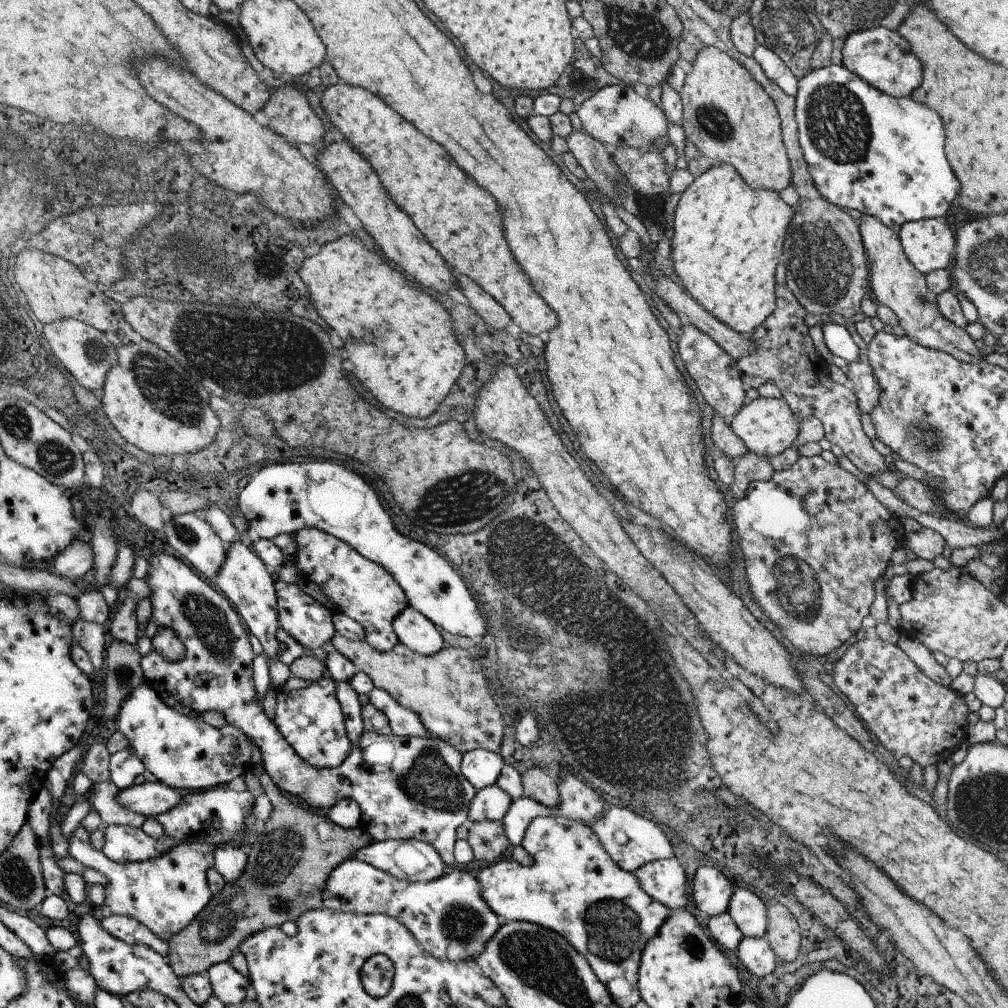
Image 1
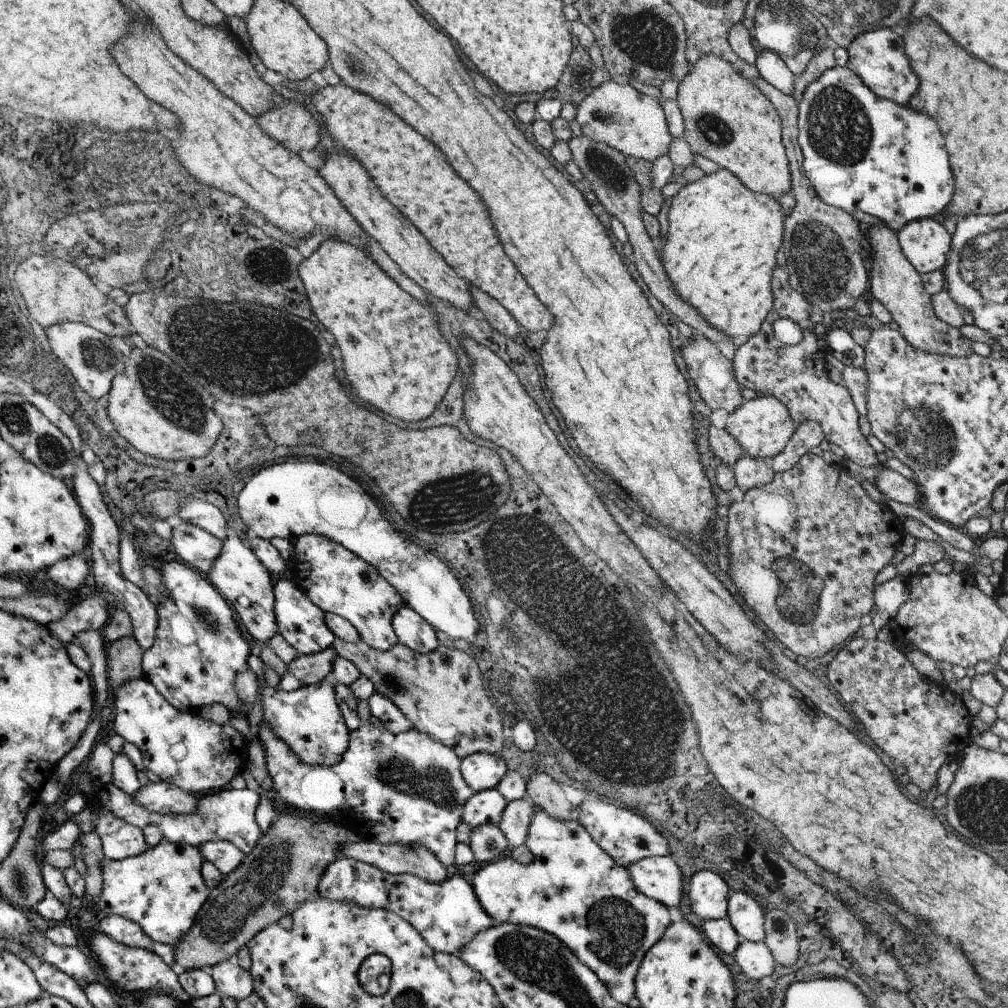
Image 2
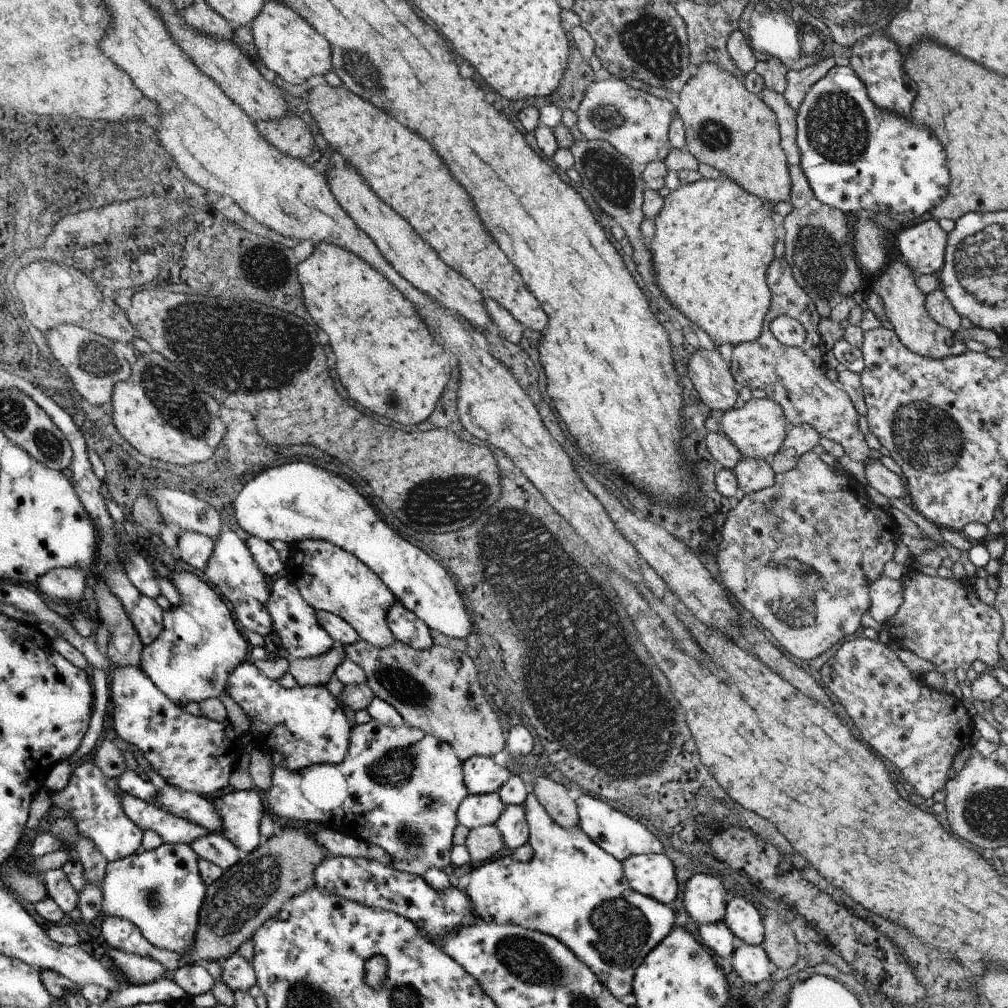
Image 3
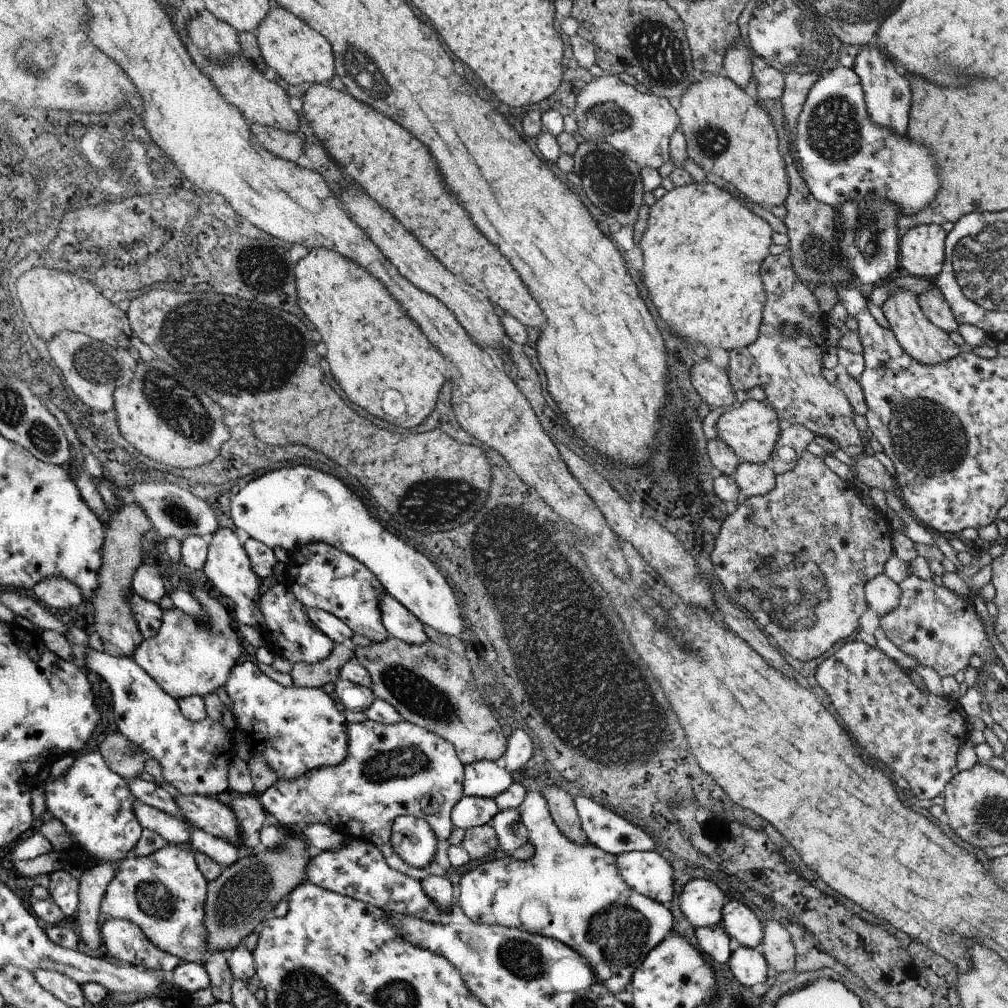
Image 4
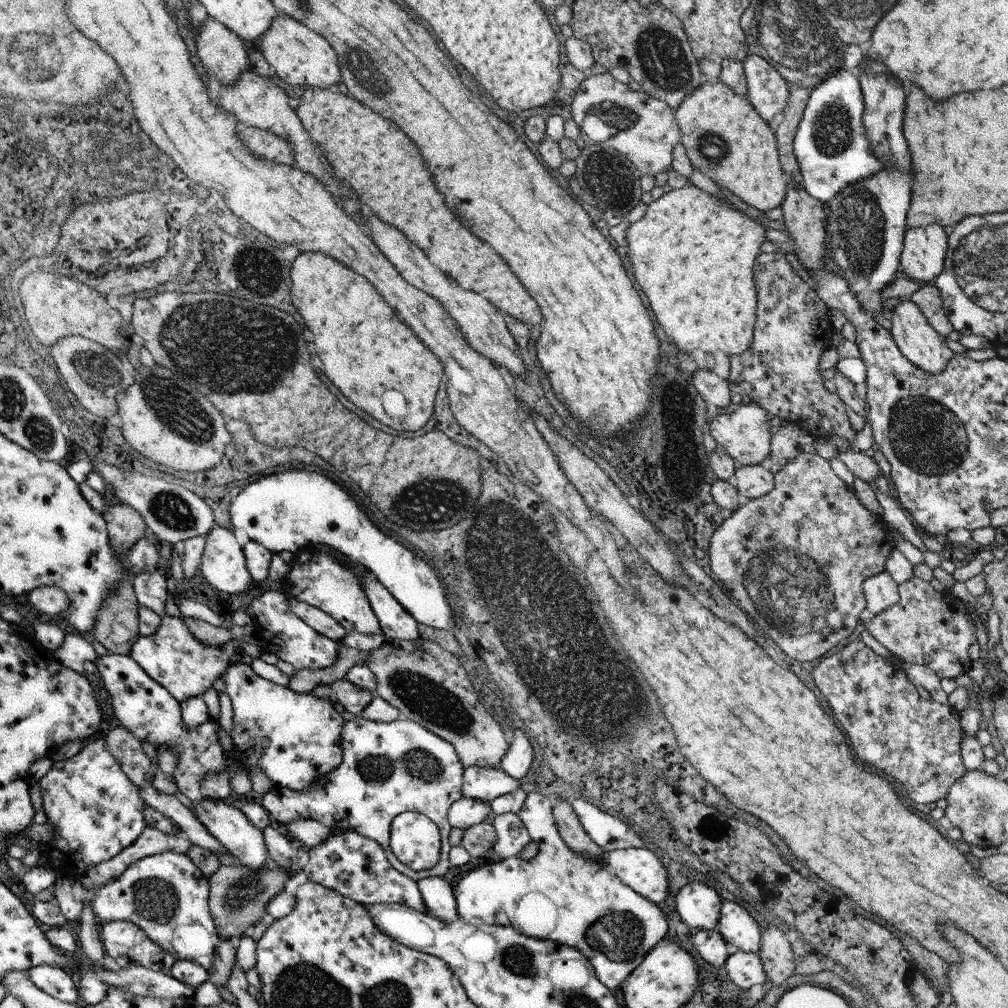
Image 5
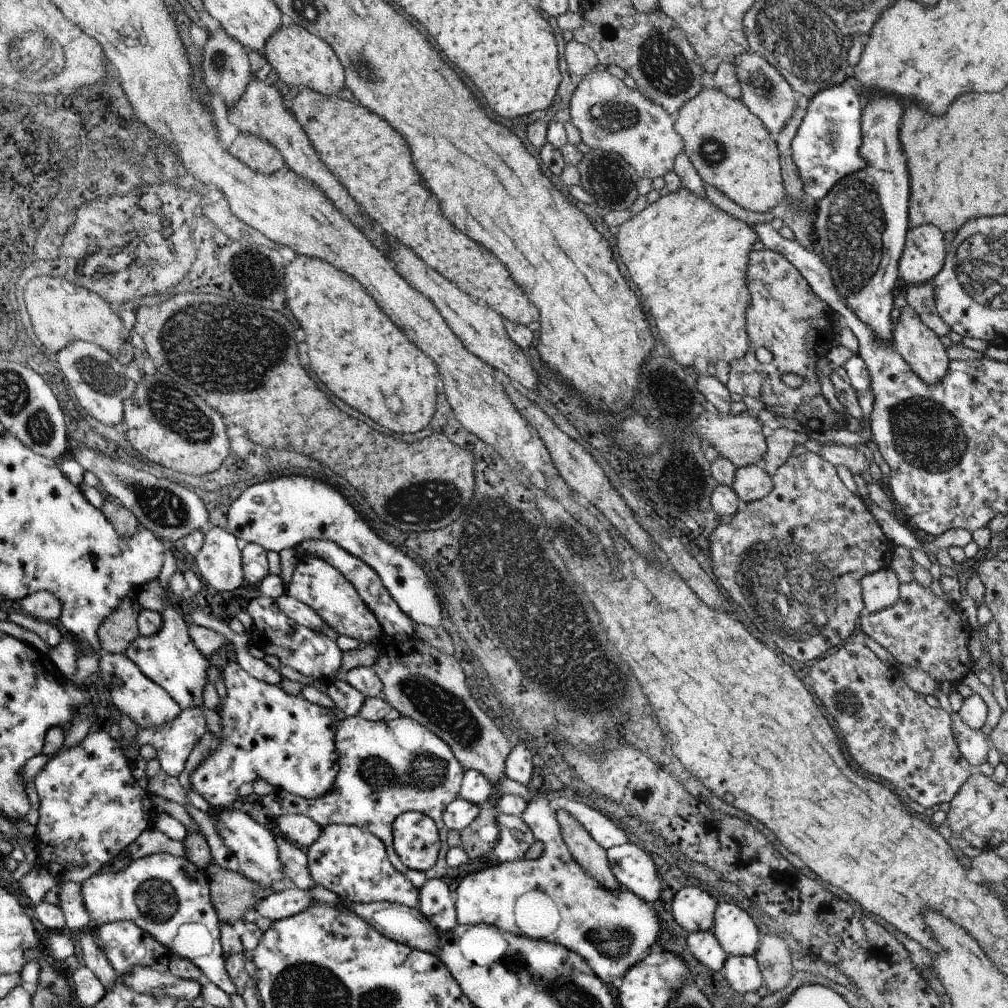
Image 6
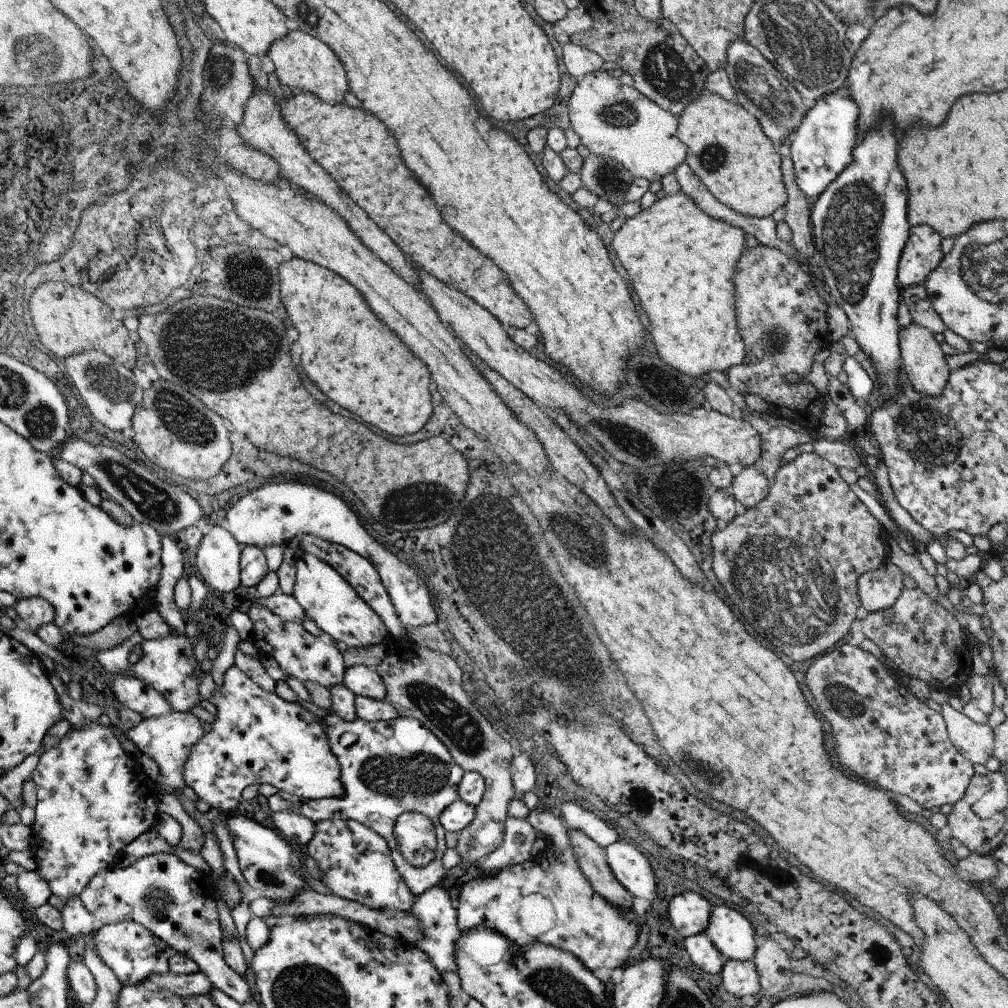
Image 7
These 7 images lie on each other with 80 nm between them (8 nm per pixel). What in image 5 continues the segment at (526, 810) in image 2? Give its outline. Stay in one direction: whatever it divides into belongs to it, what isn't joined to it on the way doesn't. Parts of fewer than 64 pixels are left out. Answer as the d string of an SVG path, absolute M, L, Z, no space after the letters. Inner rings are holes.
M516 813L495 815L491 818L491 822L498 833L493 858L500 860L516 857L522 848L532 841L527 828Z

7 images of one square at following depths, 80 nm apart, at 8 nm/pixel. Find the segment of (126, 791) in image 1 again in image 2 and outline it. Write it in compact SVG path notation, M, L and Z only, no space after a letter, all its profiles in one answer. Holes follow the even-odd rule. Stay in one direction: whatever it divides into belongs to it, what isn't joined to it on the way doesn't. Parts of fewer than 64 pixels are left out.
M149 782L141 786L133 798L139 805L153 813L195 813L198 808L198 797L167 782Z

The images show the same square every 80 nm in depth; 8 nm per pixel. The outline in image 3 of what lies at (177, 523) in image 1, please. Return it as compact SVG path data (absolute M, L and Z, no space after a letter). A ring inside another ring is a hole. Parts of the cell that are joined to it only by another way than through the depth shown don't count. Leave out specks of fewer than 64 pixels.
M185 530L177 538L176 552L192 568L205 572L208 562L216 548L216 542L199 532Z

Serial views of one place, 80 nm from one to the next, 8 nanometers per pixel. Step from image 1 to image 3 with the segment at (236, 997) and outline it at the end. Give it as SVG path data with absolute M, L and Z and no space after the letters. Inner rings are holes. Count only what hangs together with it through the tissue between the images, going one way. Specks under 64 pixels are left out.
M238 952L221 961L221 981L233 990L233 994L236 991L246 992L257 984L251 961L242 958Z

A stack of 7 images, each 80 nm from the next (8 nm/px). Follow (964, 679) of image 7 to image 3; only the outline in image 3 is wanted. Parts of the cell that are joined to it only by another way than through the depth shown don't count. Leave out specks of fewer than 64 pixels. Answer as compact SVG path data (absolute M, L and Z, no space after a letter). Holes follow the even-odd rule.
M917 571L914 576L908 576L903 585L902 606L898 612L886 623L892 640L900 640L902 649L911 650L924 660L936 664L938 672L948 673L950 670L963 668L968 670L976 660L982 660L988 668L1001 666L999 642L1003 635L1003 618L996 607L982 602L975 593L974 586L968 581L958 580L952 575L949 579L937 576L924 575Z

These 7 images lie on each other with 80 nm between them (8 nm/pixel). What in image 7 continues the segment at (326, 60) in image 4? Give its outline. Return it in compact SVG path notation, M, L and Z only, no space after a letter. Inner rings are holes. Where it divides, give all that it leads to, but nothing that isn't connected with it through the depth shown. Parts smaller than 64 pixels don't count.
M294 28L285 38L278 39L269 47L267 55L274 62L277 78L282 84L290 88L314 93L320 100L330 104L344 102L344 94L348 90L348 78L346 72L336 58L336 54L320 40L314 40L314 36Z

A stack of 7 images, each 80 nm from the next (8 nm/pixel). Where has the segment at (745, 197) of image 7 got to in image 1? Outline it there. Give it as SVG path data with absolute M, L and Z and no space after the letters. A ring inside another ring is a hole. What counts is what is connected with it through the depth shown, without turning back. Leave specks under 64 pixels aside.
M715 46L704 47L692 63L680 90L683 117L680 120L685 136L691 140L700 154L713 162L733 164L739 175L754 188L780 192L792 178L790 163L786 156L786 144L780 134L780 117L773 97L769 95L753 74L733 56Z

